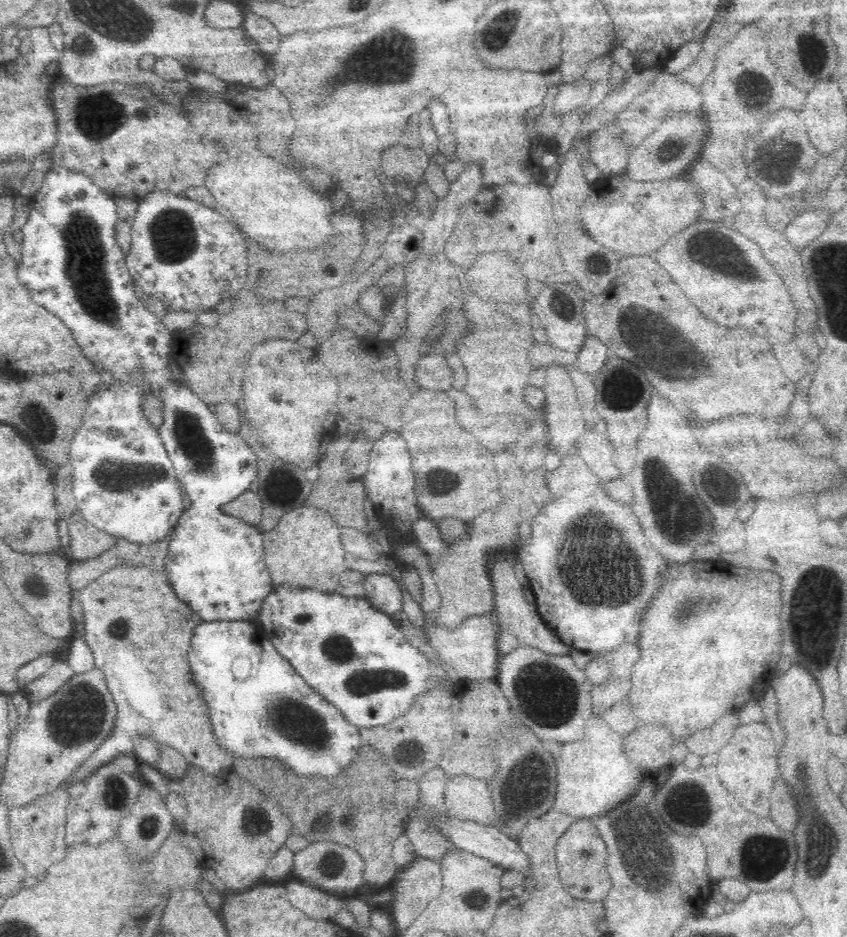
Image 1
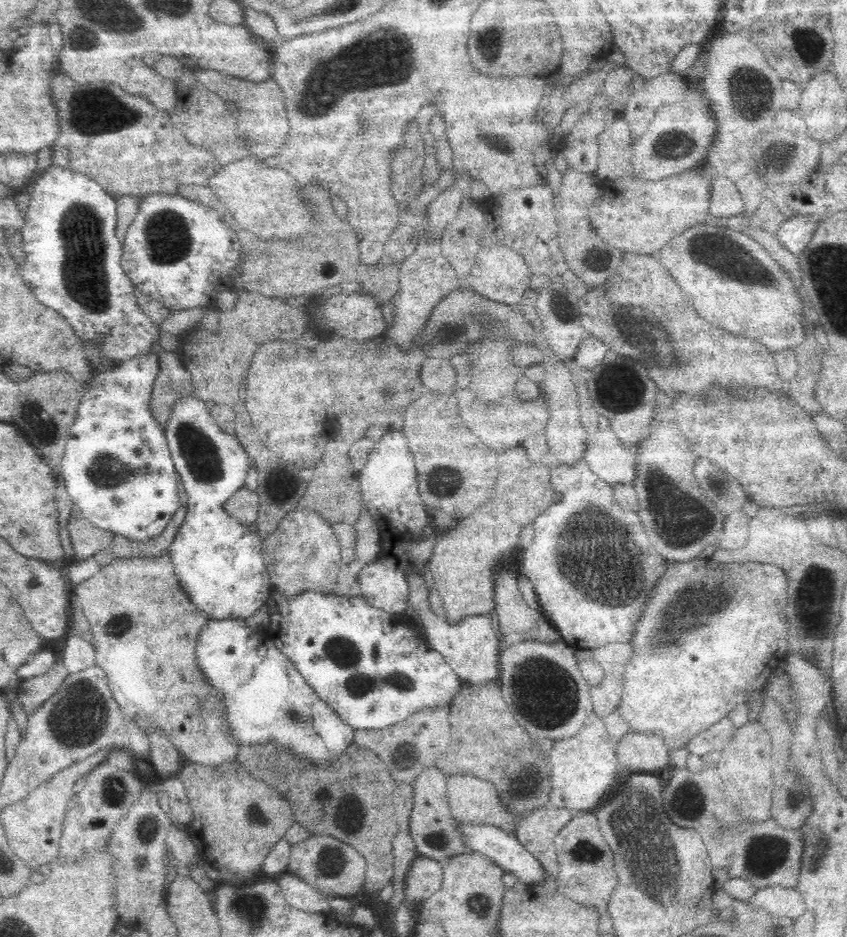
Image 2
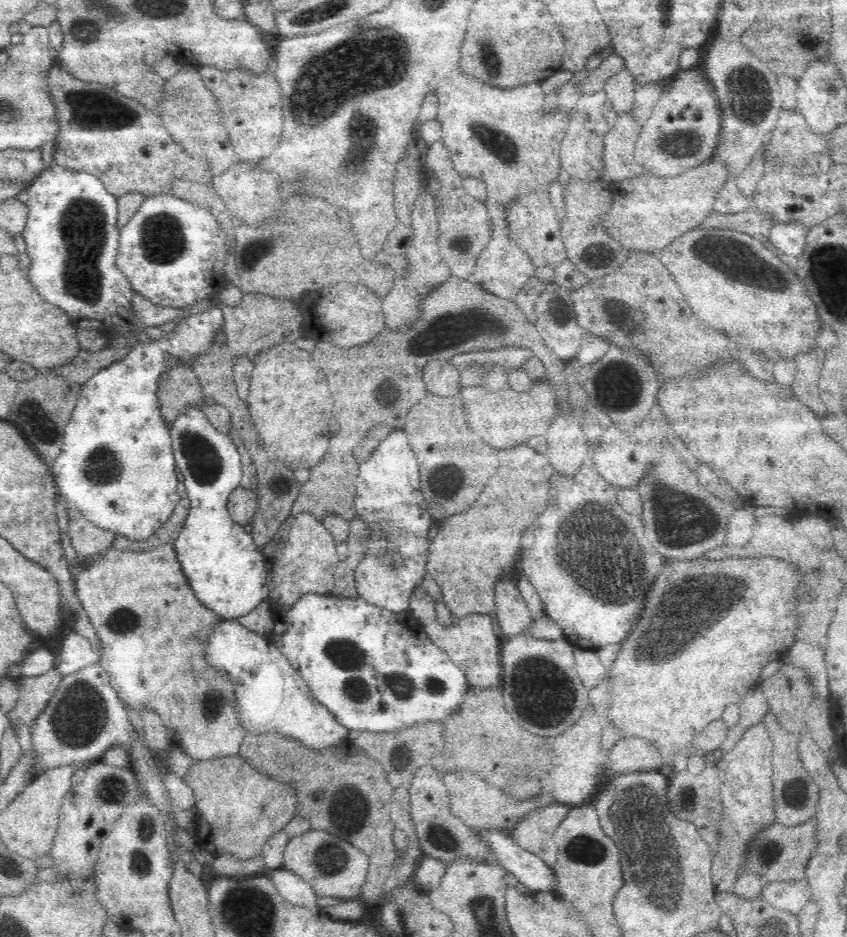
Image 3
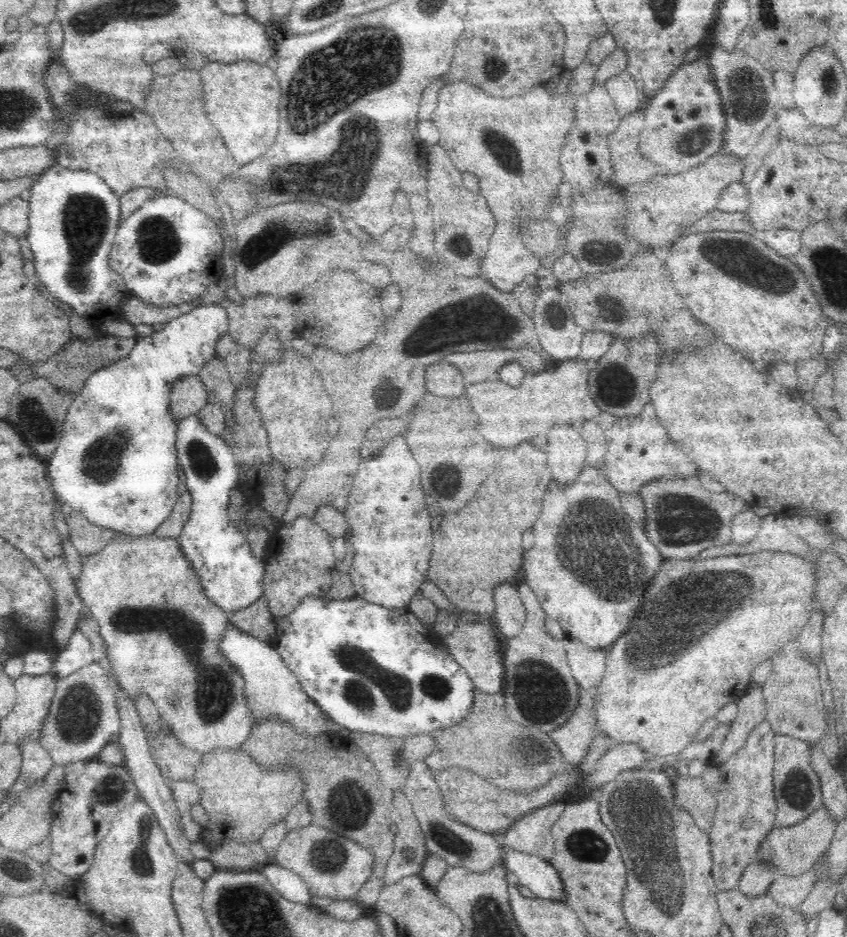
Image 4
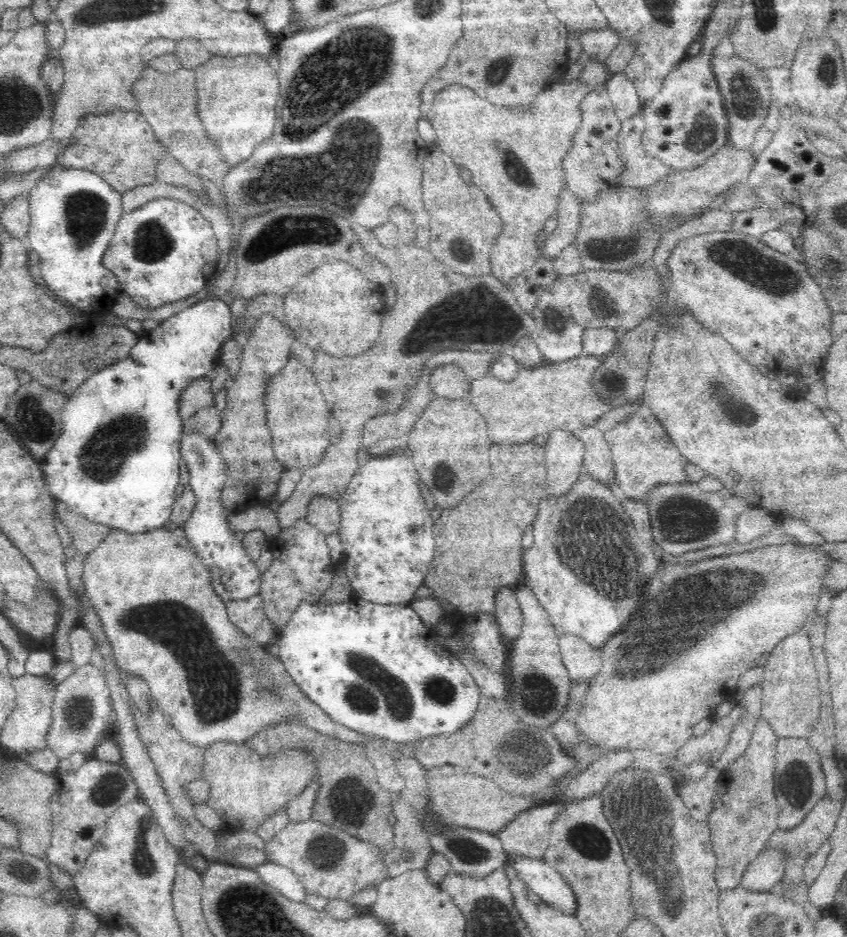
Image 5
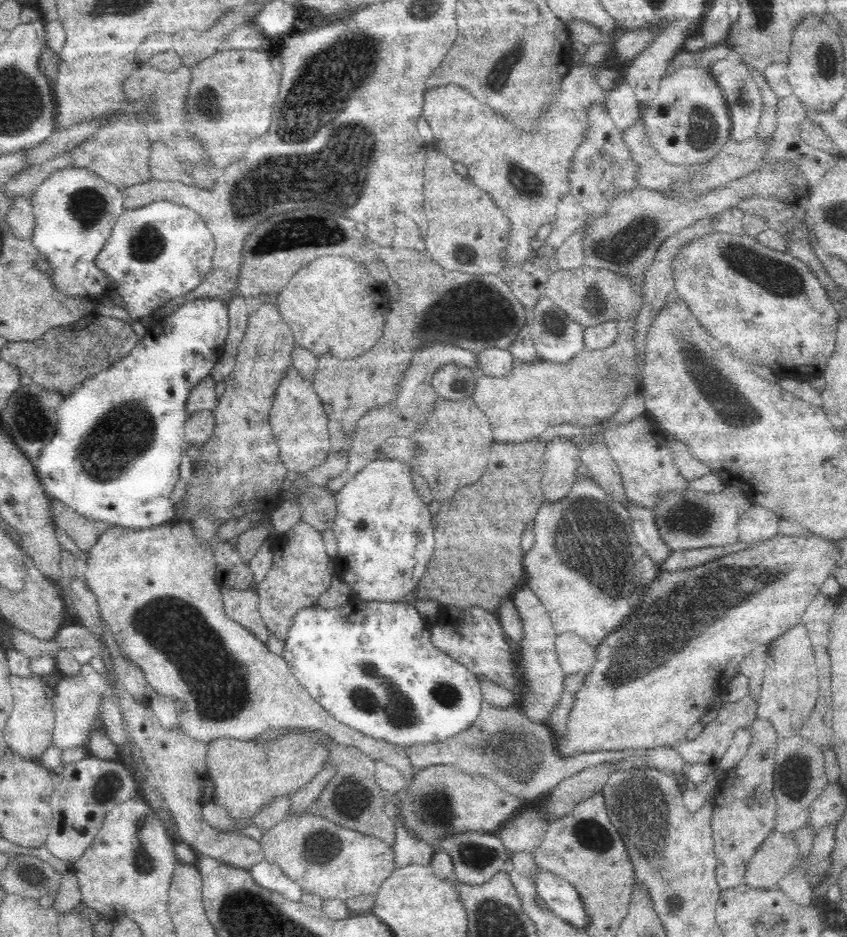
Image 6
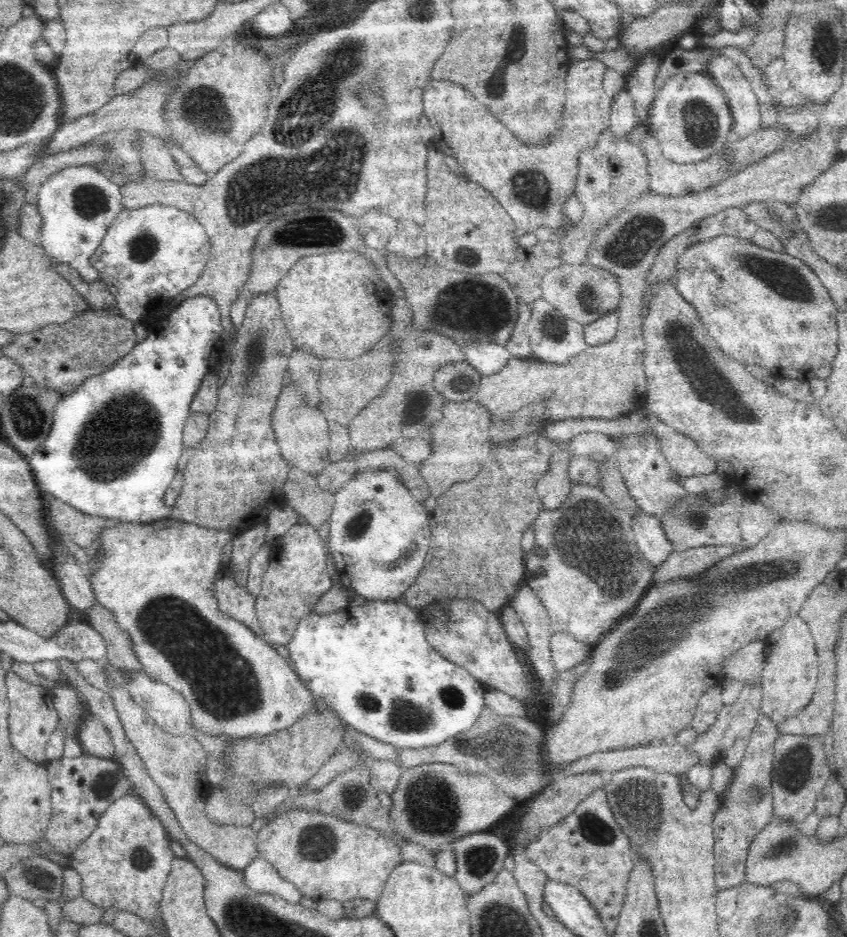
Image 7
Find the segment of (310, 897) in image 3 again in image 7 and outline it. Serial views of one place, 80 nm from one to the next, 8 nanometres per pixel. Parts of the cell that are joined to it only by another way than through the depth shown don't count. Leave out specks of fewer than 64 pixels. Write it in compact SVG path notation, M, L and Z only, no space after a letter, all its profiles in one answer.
M256 859L242 870L242 875L244 875L244 885L258 893L278 895L294 904L301 902L302 894L296 885L280 877L278 869L267 860Z

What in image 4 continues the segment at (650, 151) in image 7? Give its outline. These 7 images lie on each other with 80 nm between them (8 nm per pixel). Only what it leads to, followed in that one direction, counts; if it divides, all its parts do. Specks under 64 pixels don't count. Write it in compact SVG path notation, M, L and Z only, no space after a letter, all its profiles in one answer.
M641 109L621 117L618 128L608 135L613 173L610 184L625 187L646 182L661 171L655 162L646 160L639 151L639 134L645 125Z

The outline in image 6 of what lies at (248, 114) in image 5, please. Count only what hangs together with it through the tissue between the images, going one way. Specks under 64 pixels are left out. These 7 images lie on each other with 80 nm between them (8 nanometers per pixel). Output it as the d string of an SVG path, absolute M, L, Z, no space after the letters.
M223 48L204 58L191 69L192 86L186 110L190 130L198 140L204 140L206 156L218 168L230 166L246 154L252 140L264 136L270 128L272 106L278 98L281 73L276 73L269 55L262 50Z

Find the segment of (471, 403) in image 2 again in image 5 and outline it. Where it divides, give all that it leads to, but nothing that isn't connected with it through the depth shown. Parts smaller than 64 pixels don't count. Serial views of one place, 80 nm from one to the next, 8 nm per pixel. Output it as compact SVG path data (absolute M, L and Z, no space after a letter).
M609 353L600 356L577 356L566 362L549 363L536 369L521 368L518 378L502 382L490 375L472 379L468 396L478 412L488 422L488 436L494 444L522 444L530 442L538 434L558 428L578 430L594 424L612 408L598 398L592 384L592 376L604 364Z

